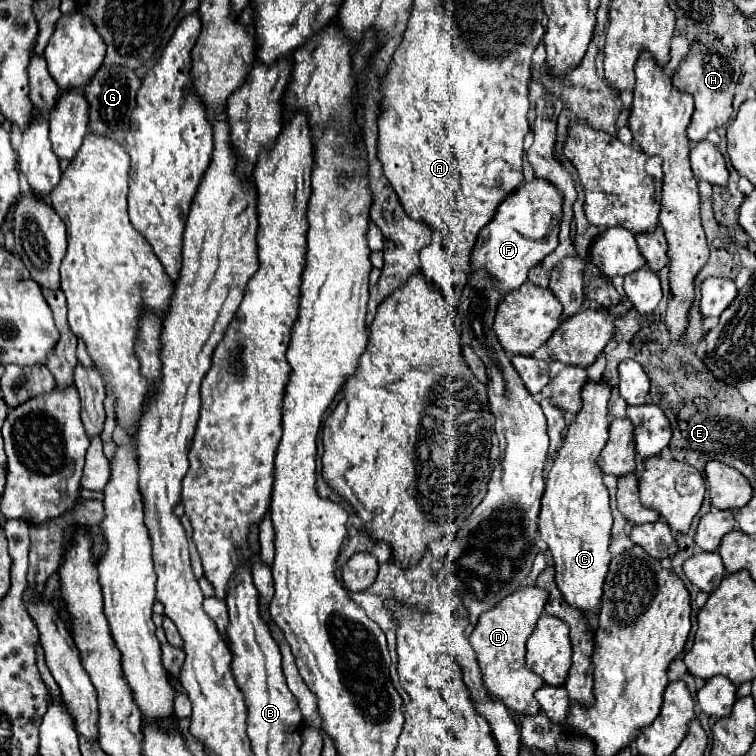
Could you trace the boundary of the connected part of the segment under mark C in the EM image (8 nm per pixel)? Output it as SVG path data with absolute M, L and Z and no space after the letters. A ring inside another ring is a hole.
M607 378L589 380L581 388L581 410L567 426L563 446L557 450L553 466L547 474L547 488L541 498L539 534L549 546L555 560L555 582L563 598L589 616L601 604L603 580L609 570L611 554L611 508L609 492L603 484L603 474L597 470L597 458L607 442L609 432L609 396L611 386Z

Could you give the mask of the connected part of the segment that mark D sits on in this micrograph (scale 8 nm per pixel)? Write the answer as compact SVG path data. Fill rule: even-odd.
M523 586L515 594L503 598L497 606L481 614L477 628L469 636L469 644L477 654L481 680L489 698L503 702L507 710L511 710L509 712L511 716L539 712L533 692L543 686L543 680L525 666L525 642L533 632L533 626L539 620L545 602L547 602L545 590L537 586Z

